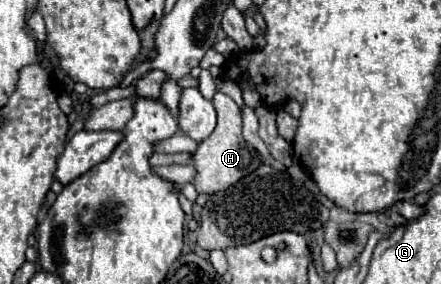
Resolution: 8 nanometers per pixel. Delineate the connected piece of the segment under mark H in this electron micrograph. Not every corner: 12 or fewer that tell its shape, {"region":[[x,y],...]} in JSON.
{"region":[[217,91],[217,127],[191,165],[199,193],[225,191],[261,165],[241,109]]}

